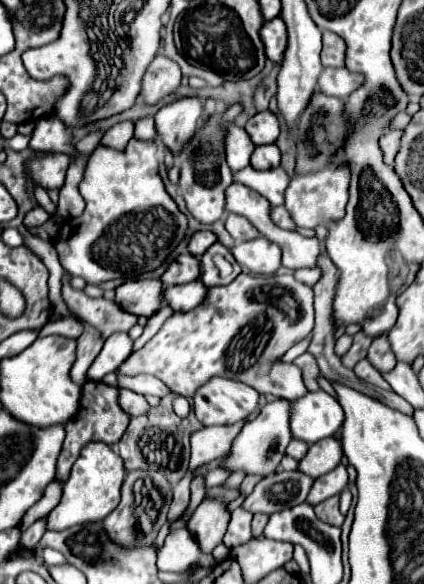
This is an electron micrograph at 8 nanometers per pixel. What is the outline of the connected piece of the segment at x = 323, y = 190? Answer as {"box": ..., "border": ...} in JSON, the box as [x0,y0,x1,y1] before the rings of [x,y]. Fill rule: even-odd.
{"box":[285,163,349,229],"border":[[[347,163],[329,165],[317,173],[293,175],[285,191],[285,209],[291,213],[297,227],[315,229],[319,223],[325,227],[331,221],[339,221],[345,215],[345,205],[349,199],[349,167]]]}

